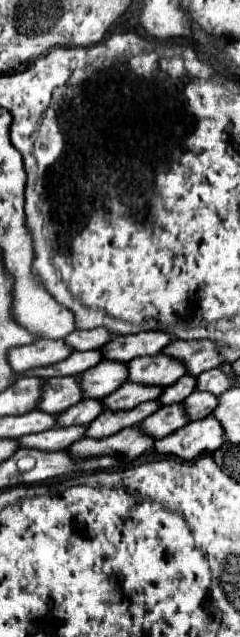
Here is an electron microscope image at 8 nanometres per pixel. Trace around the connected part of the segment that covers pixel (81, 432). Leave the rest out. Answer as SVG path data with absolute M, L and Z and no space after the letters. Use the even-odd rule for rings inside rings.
M53 427L51 431L23 435L19 439L19 447L39 451L65 451L71 443L85 437L85 429L87 427Z

